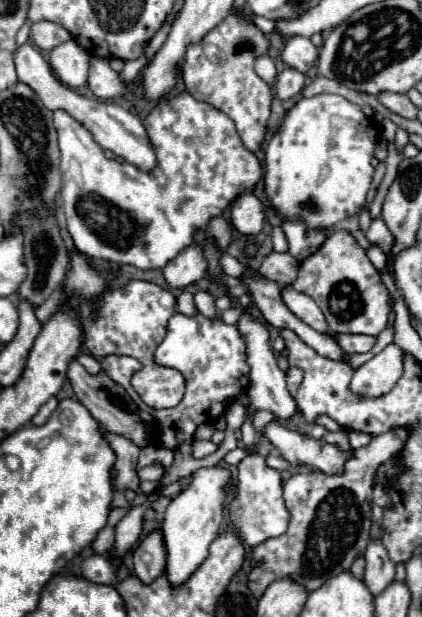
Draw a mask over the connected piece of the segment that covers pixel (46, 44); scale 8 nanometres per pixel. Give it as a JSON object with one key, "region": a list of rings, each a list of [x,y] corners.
{"region":[[[37,21],[31,25],[31,41],[39,49],[49,51],[49,49],[53,49],[53,47],[57,47],[69,39],[71,39],[69,31],[65,31],[65,27],[57,25],[53,21]]]}

